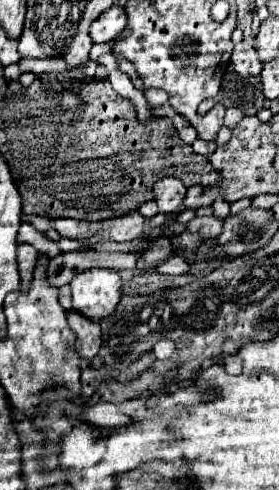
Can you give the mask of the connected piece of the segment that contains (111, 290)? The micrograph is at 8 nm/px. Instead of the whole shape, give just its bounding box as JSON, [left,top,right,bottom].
[69,268,121,320]

